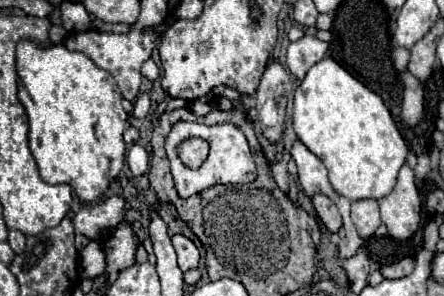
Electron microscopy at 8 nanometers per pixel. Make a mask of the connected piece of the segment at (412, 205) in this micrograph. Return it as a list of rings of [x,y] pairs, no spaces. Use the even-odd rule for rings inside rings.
[[[408,165],[400,169],[396,187],[378,203],[380,203],[382,221],[386,223],[388,233],[400,241],[410,239],[420,223],[422,201],[414,185],[414,171]]]

